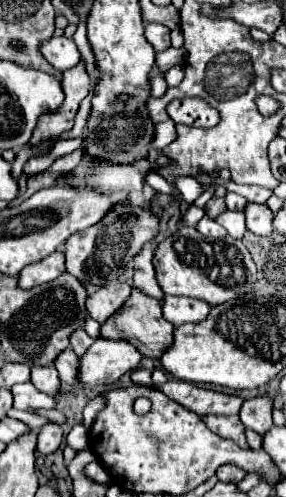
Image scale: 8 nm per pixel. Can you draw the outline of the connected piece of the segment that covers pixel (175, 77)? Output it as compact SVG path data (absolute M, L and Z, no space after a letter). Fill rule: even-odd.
M176 64L176 66L170 68L168 72L164 72L164 80L168 82L169 87L178 86L182 78L184 78L184 68L182 68L182 64Z

